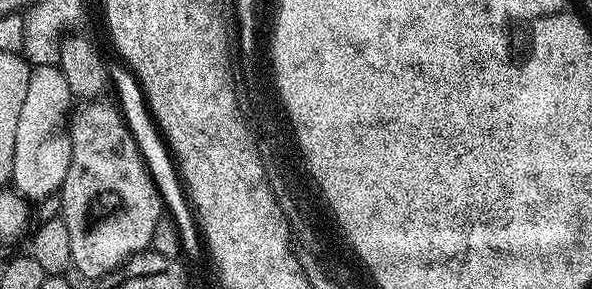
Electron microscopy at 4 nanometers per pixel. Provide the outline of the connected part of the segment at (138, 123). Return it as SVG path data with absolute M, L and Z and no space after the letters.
M121 61L117 63L110 62L108 64L108 80L111 87L114 87L117 96L116 100L125 118L125 123L131 129L132 136L135 137L137 148L139 148L141 156L144 157L144 163L151 173L152 180L155 181L157 191L162 198L162 204L166 210L173 215L173 225L180 237L182 254L191 259L200 260L202 258L202 242L199 227L196 223L196 214L188 200L188 196L184 190L183 181L180 177L176 162L168 148L168 144L164 140L164 136L160 132L160 128L156 124L156 120L152 116L148 103L145 100L144 91L137 80L136 75L128 66Z

